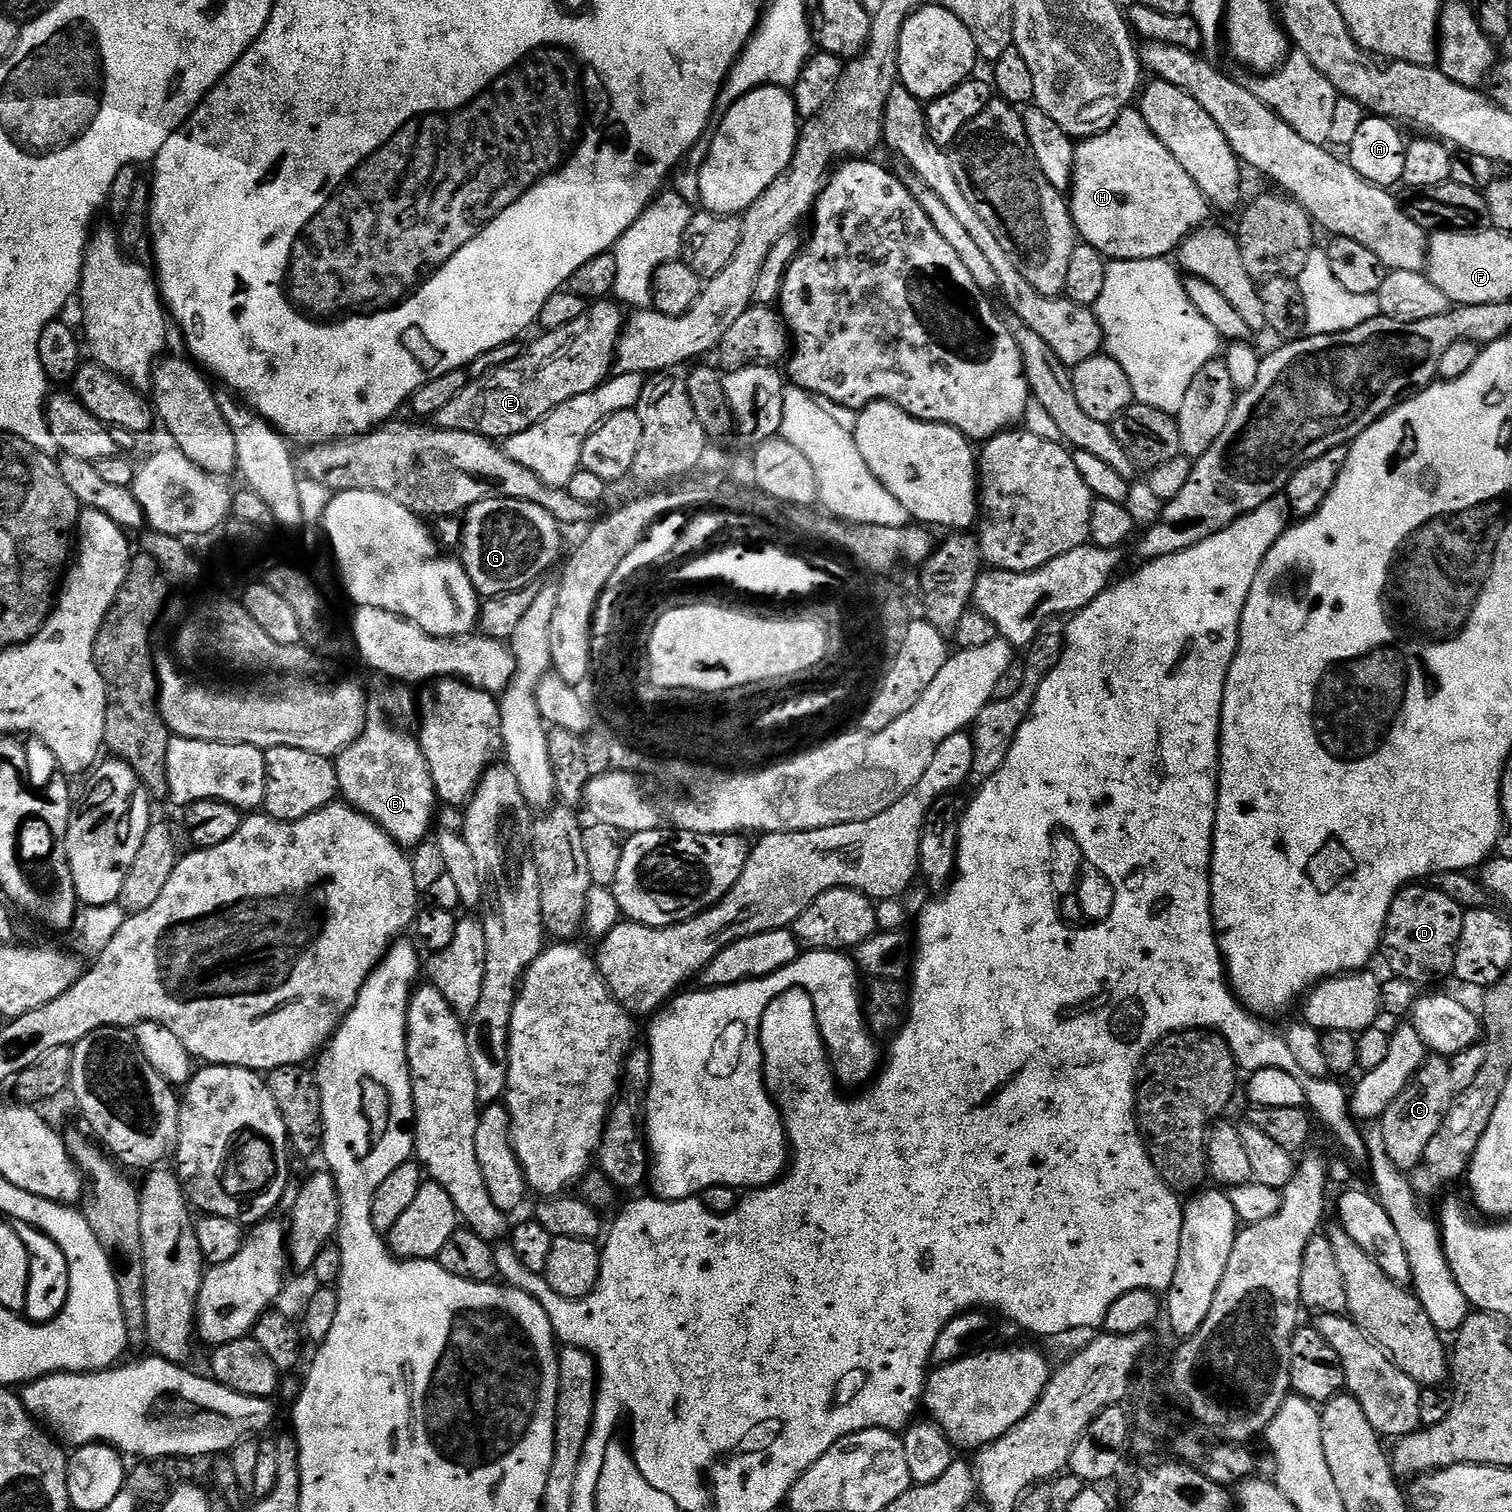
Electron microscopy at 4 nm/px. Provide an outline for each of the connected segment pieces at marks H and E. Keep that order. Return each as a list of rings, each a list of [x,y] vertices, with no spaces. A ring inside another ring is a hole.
[[[1132,106],[1120,113],[1111,128],[1099,132],[1097,136],[1081,139],[1076,144],[1070,207],[1079,239],[1094,246],[1109,261],[1171,257],[1192,231],[1209,223],[1210,213],[1208,199],[1194,178],[1190,178],[1190,174],[1178,166],[1178,158],[1174,158],[1174,154],[1170,154],[1170,150],[1166,150],[1158,138],[1154,138],[1150,126],[1146,126],[1146,118],[1142,118],[1140,111]]]
[[[615,299],[597,300],[578,318],[578,322],[570,322],[570,326],[562,326],[562,330],[544,332],[529,348],[521,351],[520,357],[513,364],[502,368],[485,371],[485,376],[469,379],[467,386],[454,399],[446,402],[442,410],[434,418],[435,427],[446,430],[469,432],[479,436],[487,436],[493,442],[503,442],[509,436],[522,434],[522,430],[530,430],[539,420],[544,420],[562,402],[574,398],[578,394],[590,394],[598,385],[609,379],[614,368],[616,348],[620,344],[620,334],[626,323],[625,313]]]

